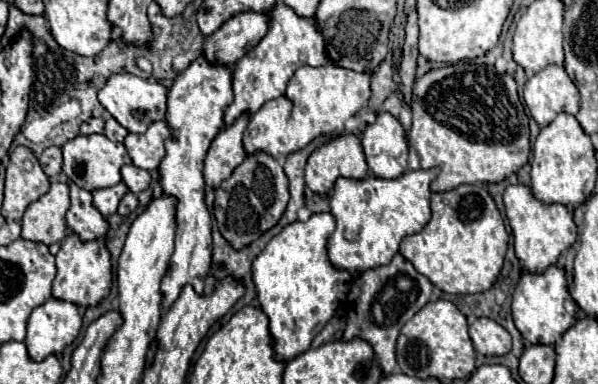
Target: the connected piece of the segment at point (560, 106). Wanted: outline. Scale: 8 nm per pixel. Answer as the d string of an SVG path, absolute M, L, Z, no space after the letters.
M547 65L539 73L531 75L523 89L525 103L539 123L539 127L549 125L557 113L579 111L579 91L559 65Z

